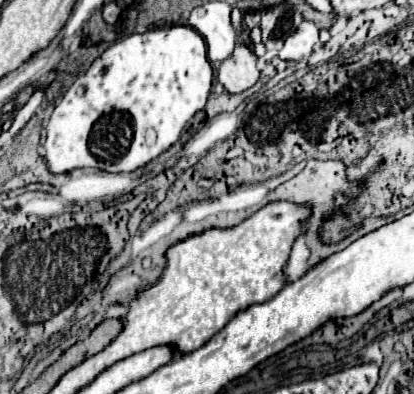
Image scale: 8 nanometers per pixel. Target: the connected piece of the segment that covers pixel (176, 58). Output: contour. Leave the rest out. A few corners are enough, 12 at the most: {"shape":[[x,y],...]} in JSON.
{"shape":[[203,36],[113,42],[45,126],[53,174],[133,172],[211,90]]}

